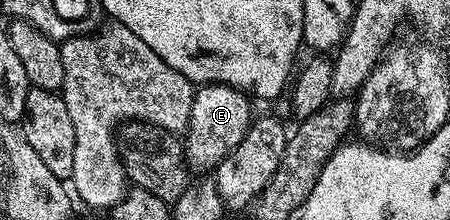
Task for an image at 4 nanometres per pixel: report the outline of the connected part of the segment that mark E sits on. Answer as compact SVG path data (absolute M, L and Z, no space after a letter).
M203 84L195 91L190 125L187 126L184 133L184 156L191 169L207 168L207 170L213 170L217 168L218 163L225 156L232 154L232 150L236 150L236 146L240 146L244 134L252 123L250 104L252 105L251 97L227 84Z

